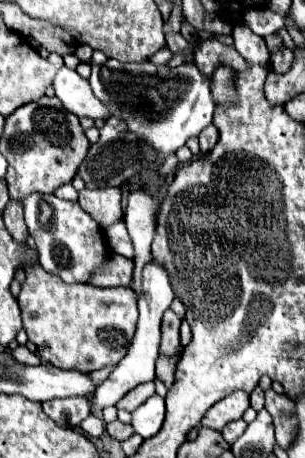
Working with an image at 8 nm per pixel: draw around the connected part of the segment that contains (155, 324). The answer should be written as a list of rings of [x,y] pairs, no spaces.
[[[149,262],[143,268],[143,296],[139,298],[139,320],[136,326],[135,338],[131,342],[129,352],[125,358],[119,362],[119,366],[111,372],[111,376],[97,388],[95,398],[93,398],[93,408],[105,408],[105,406],[115,406],[129,390],[135,386],[149,382],[155,378],[155,362],[159,358],[159,348],[161,342],[161,318],[163,312],[169,308],[171,300],[175,298],[169,276],[163,266]]]

